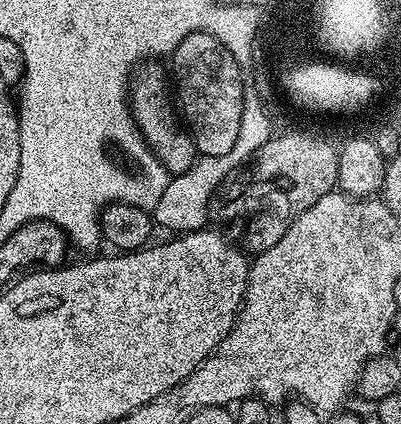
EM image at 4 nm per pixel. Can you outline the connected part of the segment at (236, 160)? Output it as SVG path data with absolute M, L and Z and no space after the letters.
M236 141L232 145L232 150L228 154L220 156L200 156L194 164L186 171L173 175L168 186L161 195L160 202L153 209L155 223L162 227L172 230L174 234L185 234L190 231L199 231L209 217L210 202L219 186L235 170L243 167L244 157L247 155L242 149L242 143Z

